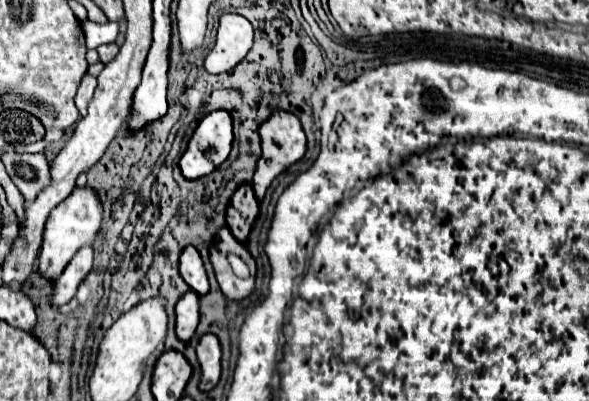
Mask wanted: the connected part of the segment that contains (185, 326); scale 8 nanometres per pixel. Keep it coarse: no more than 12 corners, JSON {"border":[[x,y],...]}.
{"border":[[200,295],[176,305],[176,335],[190,341],[200,323]]}

